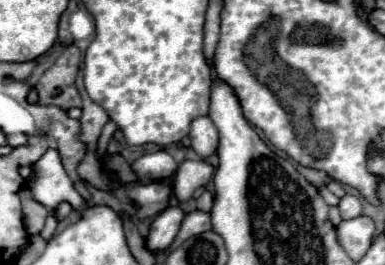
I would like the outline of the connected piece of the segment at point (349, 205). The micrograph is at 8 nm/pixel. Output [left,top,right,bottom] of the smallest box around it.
[339,195,361,219]

